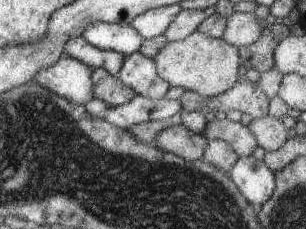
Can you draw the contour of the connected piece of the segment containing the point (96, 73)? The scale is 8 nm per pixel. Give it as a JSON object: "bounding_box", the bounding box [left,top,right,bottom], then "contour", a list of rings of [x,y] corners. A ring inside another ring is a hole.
{"bounding_box":[91,68,136,106],"contour":[[[101,68],[92,69],[91,81],[94,97],[110,106],[127,103],[136,94],[123,85],[117,76],[112,76]]]}

